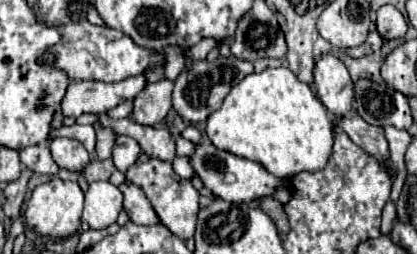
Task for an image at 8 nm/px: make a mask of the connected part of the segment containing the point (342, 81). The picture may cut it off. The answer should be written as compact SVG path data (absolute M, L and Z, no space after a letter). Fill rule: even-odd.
M321 54L313 68L315 94L321 104L333 116L345 116L351 112L353 82L345 64L333 54Z

